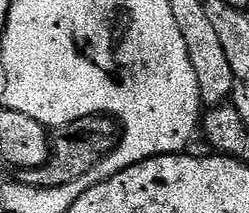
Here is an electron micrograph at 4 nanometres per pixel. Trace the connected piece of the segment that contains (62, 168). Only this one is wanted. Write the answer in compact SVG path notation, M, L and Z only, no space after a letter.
M95 114L82 120L74 120L65 126L57 126L50 134L47 160L33 170L19 171L19 181L37 190L49 190L78 180L83 174L88 174L100 159L107 158L117 141L117 123L107 116Z

